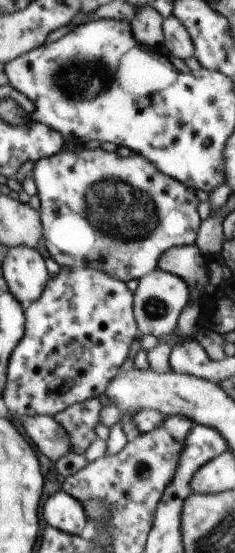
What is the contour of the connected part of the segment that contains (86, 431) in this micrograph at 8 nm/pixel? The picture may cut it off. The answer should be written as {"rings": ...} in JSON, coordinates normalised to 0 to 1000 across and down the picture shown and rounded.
{"rings":[[[404,718],[353,729],[306,731],[226,752],[294,787],[302,816],[353,823],[417,792],[404,770],[426,765],[434,738],[430,727]]]}

